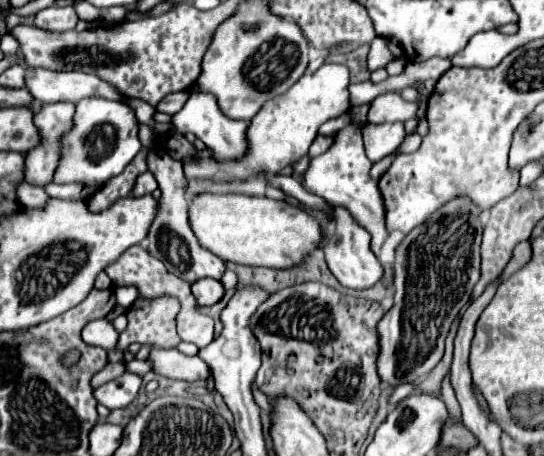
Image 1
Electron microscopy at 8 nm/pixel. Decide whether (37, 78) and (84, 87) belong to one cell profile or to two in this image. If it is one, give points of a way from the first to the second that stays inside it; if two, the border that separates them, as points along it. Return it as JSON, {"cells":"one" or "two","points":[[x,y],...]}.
{"cells":"one","points":[[61,86]]}

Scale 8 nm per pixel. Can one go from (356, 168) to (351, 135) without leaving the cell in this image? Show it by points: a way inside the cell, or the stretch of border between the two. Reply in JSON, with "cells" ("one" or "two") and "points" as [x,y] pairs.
{"cells":"one","points":[[354,152]]}

